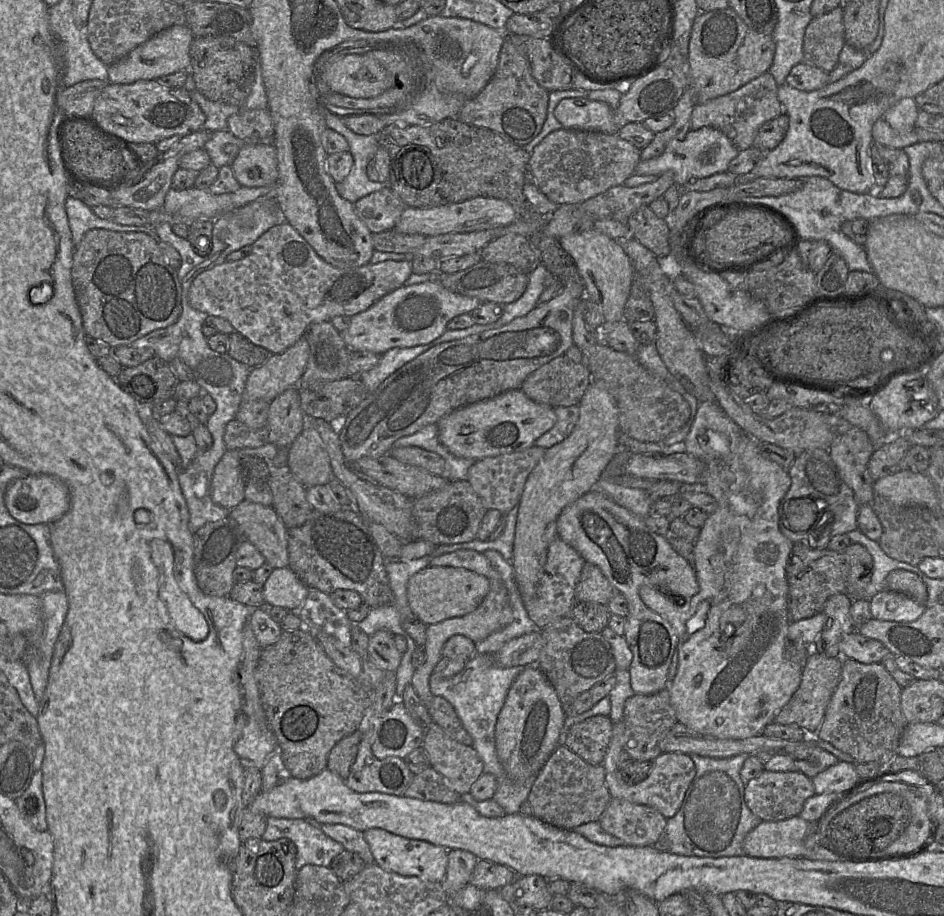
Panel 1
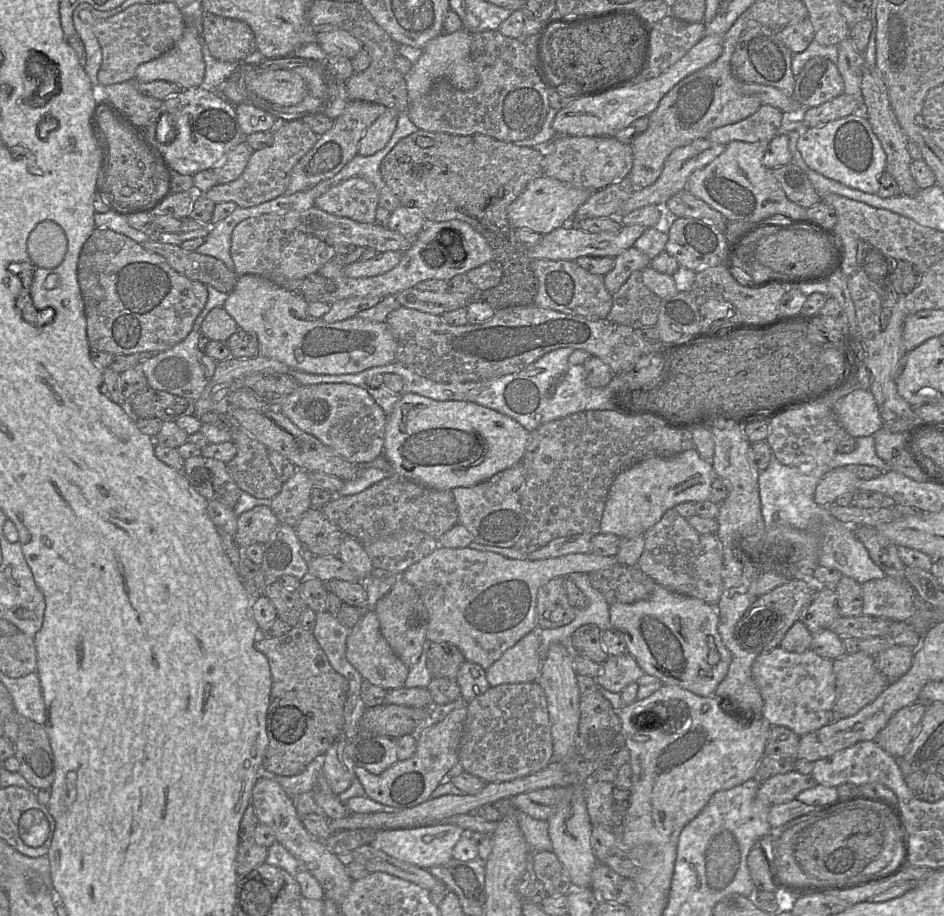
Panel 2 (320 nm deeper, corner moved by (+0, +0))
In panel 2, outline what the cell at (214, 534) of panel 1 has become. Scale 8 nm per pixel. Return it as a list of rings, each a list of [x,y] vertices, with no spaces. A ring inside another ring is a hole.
[[[256,506],[237,517],[235,542],[241,549],[256,543],[265,544],[279,523],[269,506]]]

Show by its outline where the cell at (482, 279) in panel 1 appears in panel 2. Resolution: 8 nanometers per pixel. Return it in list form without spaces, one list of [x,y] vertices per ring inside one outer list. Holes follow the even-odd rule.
[[[415,287],[403,290],[395,295],[401,306],[421,312],[441,315],[466,306],[476,299],[461,293],[422,291]]]

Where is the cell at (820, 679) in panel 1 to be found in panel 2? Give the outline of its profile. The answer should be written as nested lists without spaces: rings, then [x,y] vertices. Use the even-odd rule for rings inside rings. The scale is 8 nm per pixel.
[[[858,651],[833,660],[836,681],[836,700],[832,708],[832,721],[855,715],[873,702],[889,685],[889,679],[876,667],[875,658]]]

